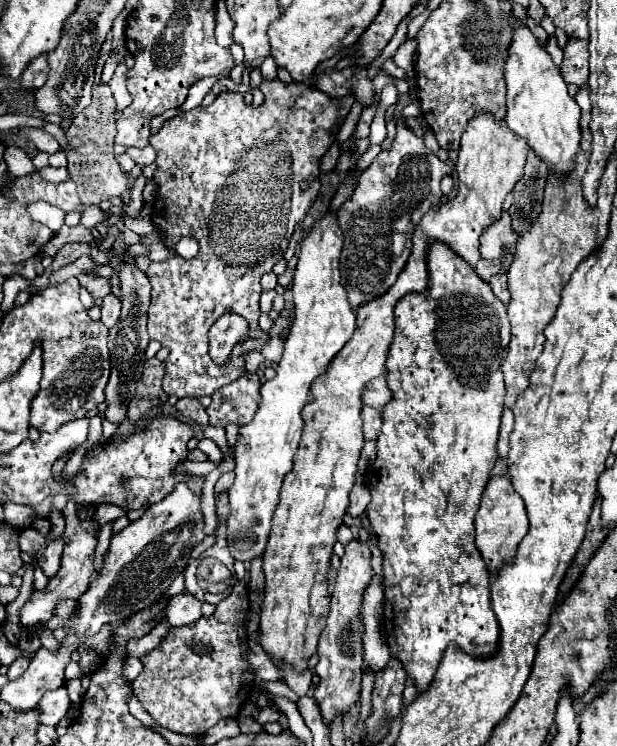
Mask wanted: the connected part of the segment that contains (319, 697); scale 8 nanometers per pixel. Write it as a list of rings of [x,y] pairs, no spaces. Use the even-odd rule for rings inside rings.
[[[352,538],[346,546],[346,552],[342,556],[342,566],[338,572],[338,578],[334,582],[334,592],[330,594],[330,614],[328,624],[322,630],[318,638],[318,656],[320,662],[316,666],[316,674],[320,678],[320,684],[314,692],[314,698],[322,710],[322,716],[326,720],[326,726],[332,724],[332,718],[338,714],[346,714],[360,698],[360,682],[362,682],[362,596],[368,590],[370,582],[374,578],[374,572],[370,568],[370,546],[366,542],[360,542],[360,538]]]

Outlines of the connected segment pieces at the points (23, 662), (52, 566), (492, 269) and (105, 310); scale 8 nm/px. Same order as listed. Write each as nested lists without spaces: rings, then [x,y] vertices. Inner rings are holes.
[[[20,656],[20,658],[16,658],[10,666],[8,666],[8,674],[6,674],[6,678],[8,680],[16,680],[26,668],[28,668],[28,658],[24,658],[24,656]]]
[[[26,528],[20,532],[18,536],[18,544],[20,550],[28,552],[28,554],[36,554],[38,556],[38,566],[42,568],[46,578],[54,578],[60,570],[60,554],[64,548],[64,540],[50,540],[52,532],[38,534],[34,528]]]
[[[480,260],[474,270],[478,272],[478,276],[482,276],[488,282],[494,274],[498,274],[502,270],[502,264],[490,264],[488,260]]]
[[[106,296],[102,304],[102,322],[106,328],[112,328],[120,318],[120,300],[116,296]]]

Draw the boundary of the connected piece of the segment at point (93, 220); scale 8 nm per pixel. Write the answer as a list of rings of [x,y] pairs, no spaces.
[[[90,206],[90,208],[84,210],[80,224],[84,224],[86,228],[94,228],[94,226],[98,226],[102,222],[102,218],[104,218],[104,212],[98,206]]]

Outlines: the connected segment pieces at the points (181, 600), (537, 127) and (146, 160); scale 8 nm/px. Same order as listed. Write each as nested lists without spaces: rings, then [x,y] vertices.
[[[180,592],[166,602],[162,620],[166,620],[172,626],[194,624],[202,616],[200,606],[202,606],[202,602],[198,598],[194,598],[190,592]]]
[[[512,12],[510,28],[512,42],[508,46],[508,58],[504,64],[504,80],[508,86],[506,124],[518,136],[528,140],[528,146],[548,164],[550,170],[562,172],[560,178],[564,178],[580,150],[580,108],[568,94],[568,86],[542,42]]]
[[[148,144],[148,146],[144,147],[143,149],[128,147],[126,149],[126,153],[134,160],[136,165],[141,167],[153,163],[156,158],[156,151],[154,148],[152,148],[152,146],[150,146],[150,144]]]

